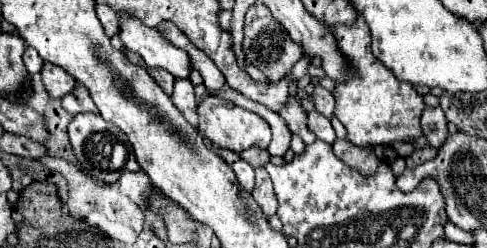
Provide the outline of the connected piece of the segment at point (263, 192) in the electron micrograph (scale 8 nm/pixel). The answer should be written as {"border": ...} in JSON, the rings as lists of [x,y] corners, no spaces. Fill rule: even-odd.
{"border":[[[256,168],[256,186],[252,190],[252,196],[254,200],[260,204],[262,212],[270,218],[272,214],[276,214],[276,208],[278,208],[278,200],[276,200],[276,194],[274,194],[274,188],[272,188],[272,180],[270,176],[266,174],[264,168]]]}

